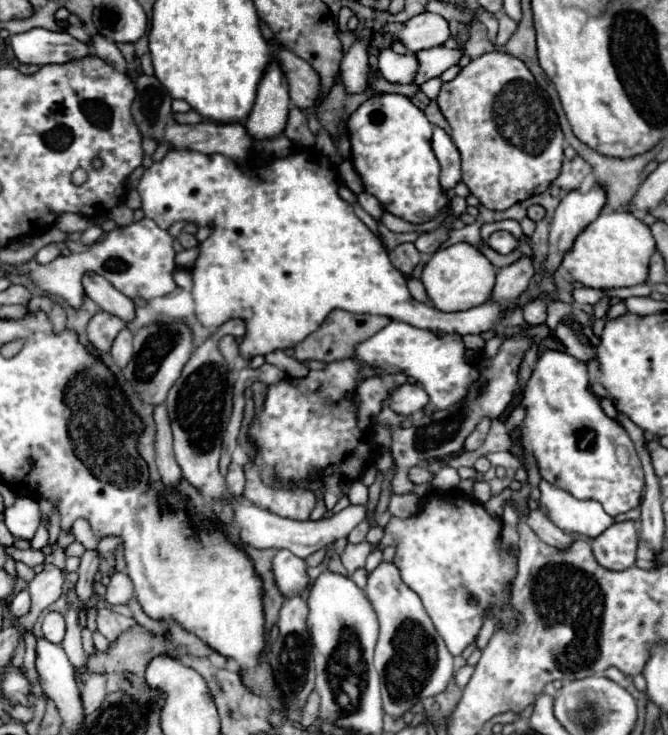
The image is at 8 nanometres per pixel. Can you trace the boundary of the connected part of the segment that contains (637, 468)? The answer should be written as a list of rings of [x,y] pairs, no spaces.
[[[555,350],[543,352],[525,386],[521,406],[527,410],[525,422],[521,426],[523,446],[535,454],[543,480],[551,482],[561,490],[567,490],[573,498],[597,500],[611,516],[629,512],[631,508],[639,506],[645,486],[639,456],[635,452],[635,446],[631,452],[631,438],[625,432],[625,428],[603,412],[599,398],[589,390],[589,376],[585,362],[569,356],[567,352],[555,352]]]

